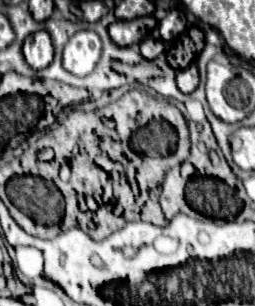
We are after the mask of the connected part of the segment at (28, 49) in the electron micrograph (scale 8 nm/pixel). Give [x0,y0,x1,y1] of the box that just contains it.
[24,30,54,70]

